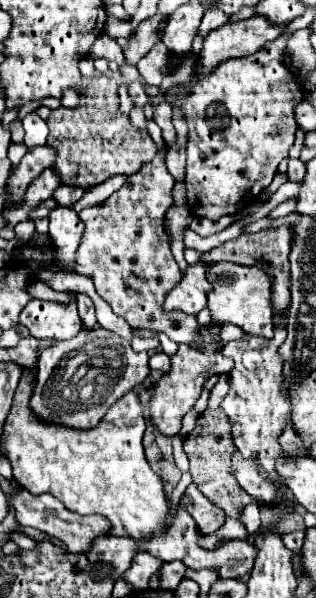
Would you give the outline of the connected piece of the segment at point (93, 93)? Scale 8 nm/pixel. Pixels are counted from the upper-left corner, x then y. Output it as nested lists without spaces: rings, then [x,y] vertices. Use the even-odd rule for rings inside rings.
[[[99,76],[93,80],[93,86],[85,86],[79,92],[79,106],[69,110],[69,108],[57,108],[51,112],[47,126],[49,126],[49,138],[47,144],[53,146],[57,150],[57,166],[53,166],[55,170],[59,170],[63,182],[73,184],[73,186],[95,186],[105,182],[109,176],[115,174],[135,174],[145,162],[151,162],[157,154],[157,146],[153,142],[153,138],[149,136],[147,130],[137,130],[133,128],[127,120],[125,114],[119,112],[119,94],[117,94],[117,82],[113,78],[105,78]],[[89,110],[89,120],[77,120],[83,118]]]

